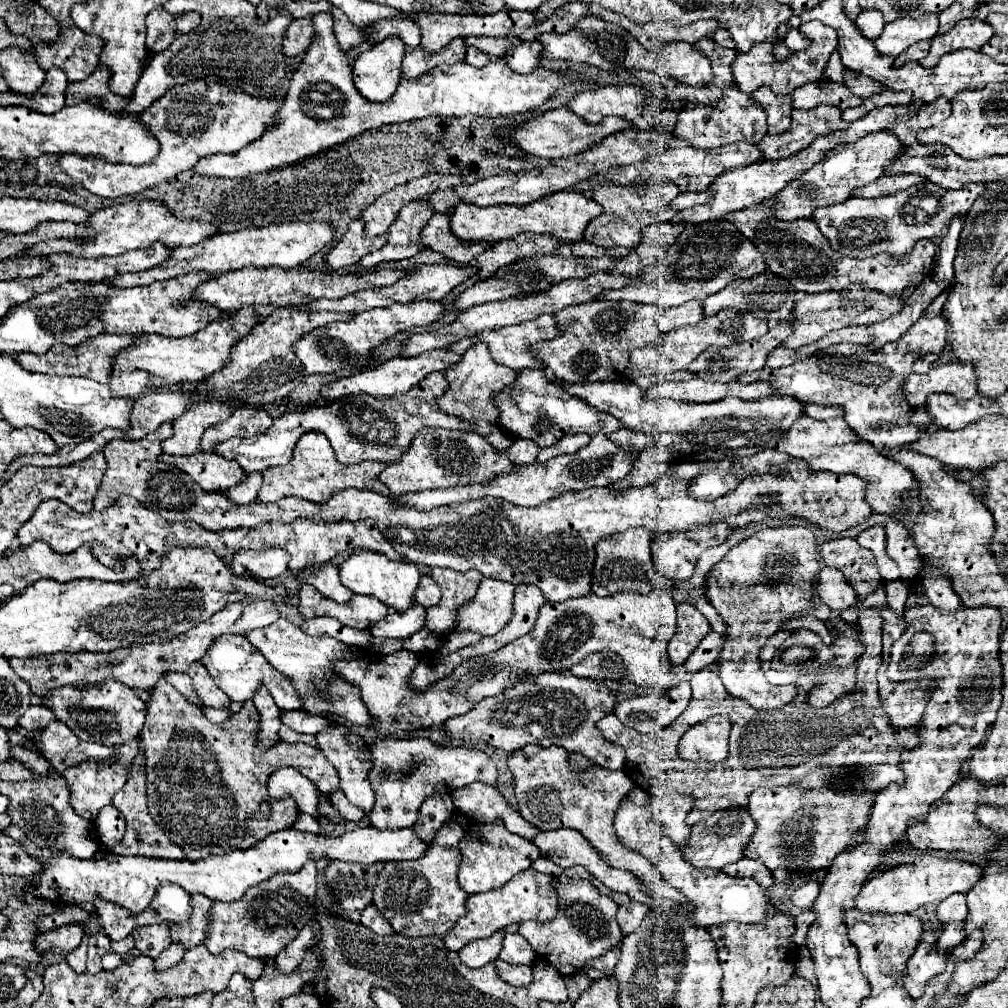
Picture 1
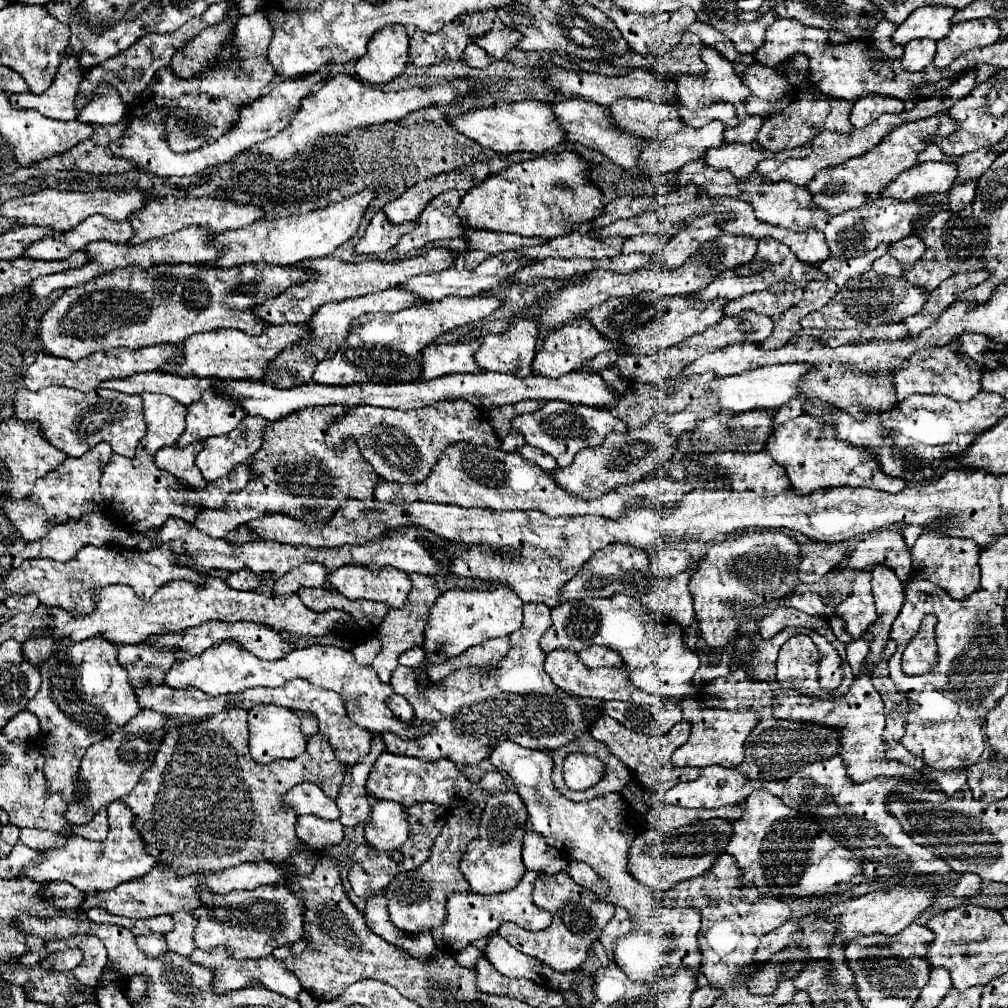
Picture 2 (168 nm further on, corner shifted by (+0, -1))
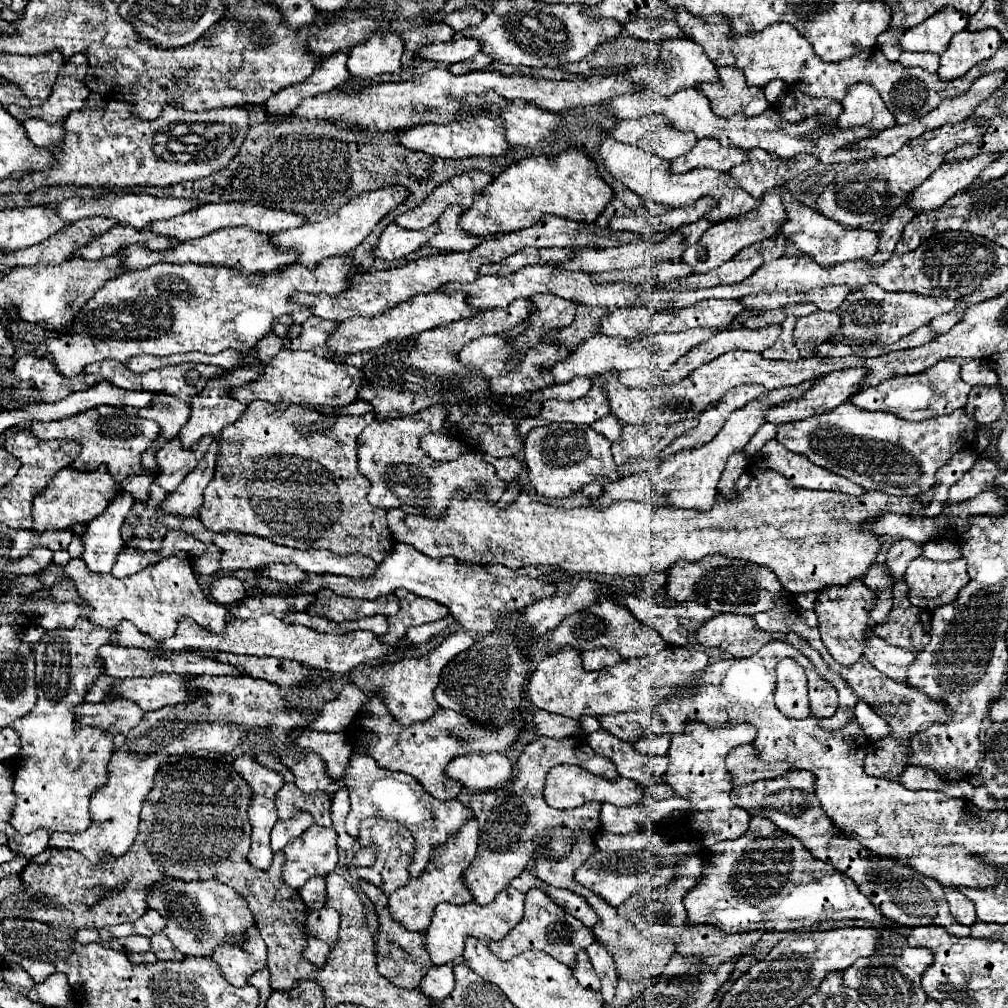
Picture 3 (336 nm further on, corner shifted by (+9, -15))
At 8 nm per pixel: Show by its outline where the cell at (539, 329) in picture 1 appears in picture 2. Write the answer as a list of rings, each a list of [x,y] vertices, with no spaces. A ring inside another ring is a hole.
[[[578,317],[572,325],[566,325],[562,329],[556,329],[554,333],[546,335],[542,341],[542,349],[536,353],[532,363],[532,373],[546,375],[546,377],[560,377],[570,371],[578,371],[586,361],[596,357],[604,351],[618,351],[622,349],[622,341],[610,341],[604,335],[600,335],[594,325],[586,317]]]

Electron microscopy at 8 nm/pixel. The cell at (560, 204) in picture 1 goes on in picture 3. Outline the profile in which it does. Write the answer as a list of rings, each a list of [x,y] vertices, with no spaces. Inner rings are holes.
[[[569,149],[559,155],[539,155],[509,165],[489,183],[489,187],[475,195],[473,205],[461,215],[459,225],[469,235],[487,237],[529,227],[533,225],[533,215],[557,215],[575,219],[577,223],[593,223],[611,199],[611,187],[601,179],[595,163],[585,155],[585,151]]]

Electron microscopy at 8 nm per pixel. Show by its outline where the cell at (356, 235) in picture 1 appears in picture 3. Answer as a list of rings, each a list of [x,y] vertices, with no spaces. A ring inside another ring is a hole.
[[[391,223],[379,235],[379,241],[373,247],[371,255],[377,259],[383,259],[383,261],[401,259],[401,257],[421,249],[427,243],[427,239],[433,237],[435,233],[437,233],[437,225],[429,225],[421,231],[409,231],[409,229],[401,229],[399,225]]]

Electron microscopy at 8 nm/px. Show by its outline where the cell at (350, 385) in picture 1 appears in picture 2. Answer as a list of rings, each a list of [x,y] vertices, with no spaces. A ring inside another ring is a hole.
[[[482,339],[430,345],[422,357],[422,379],[434,379],[450,373],[482,373],[482,367],[474,359],[480,345]]]

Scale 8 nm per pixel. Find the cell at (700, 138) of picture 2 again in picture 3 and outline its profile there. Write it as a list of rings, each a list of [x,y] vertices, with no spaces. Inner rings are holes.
[[[699,139],[693,151],[673,159],[669,165],[675,173],[685,173],[691,169],[707,167],[715,171],[729,171],[731,167],[747,161],[745,151],[737,147],[723,147],[715,139]]]

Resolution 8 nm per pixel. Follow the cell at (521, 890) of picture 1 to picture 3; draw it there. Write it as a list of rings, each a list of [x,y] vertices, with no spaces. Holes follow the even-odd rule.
[[[507,887],[497,895],[497,899],[489,905],[477,905],[477,903],[465,903],[465,905],[451,905],[451,903],[439,903],[433,913],[433,921],[427,929],[427,953],[431,957],[433,965],[445,965],[451,963],[455,957],[463,955],[465,939],[477,937],[483,943],[503,939],[519,921],[523,915],[523,893]]]

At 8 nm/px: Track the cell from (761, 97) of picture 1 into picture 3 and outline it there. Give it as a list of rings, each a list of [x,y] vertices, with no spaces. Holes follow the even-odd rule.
[[[719,67],[719,79],[723,83],[723,87],[719,85],[701,85],[701,91],[709,97],[711,101],[711,109],[715,111],[717,117],[733,117],[733,115],[761,115],[763,111],[767,111],[767,107],[771,105],[765,95],[763,95],[763,89],[761,87],[751,87],[747,85],[745,81],[745,75],[741,69],[737,67]]]

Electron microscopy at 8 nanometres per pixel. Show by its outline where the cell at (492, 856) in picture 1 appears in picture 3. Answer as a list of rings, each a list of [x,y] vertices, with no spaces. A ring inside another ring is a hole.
[[[539,737],[531,741],[517,759],[515,779],[491,793],[475,793],[469,801],[471,811],[479,821],[479,845],[477,857],[463,873],[463,883],[473,895],[473,901],[479,905],[491,903],[499,891],[509,887],[511,879],[517,877],[533,859],[537,847],[545,847],[555,859],[565,857],[573,843],[573,831],[585,829],[591,835],[599,833],[599,811],[601,803],[585,803],[577,809],[553,809],[545,803],[543,785],[549,769],[561,763],[579,761],[583,767],[599,767],[601,777],[615,779],[617,767],[607,757],[595,753],[585,737],[567,737],[567,739],[549,739]]]

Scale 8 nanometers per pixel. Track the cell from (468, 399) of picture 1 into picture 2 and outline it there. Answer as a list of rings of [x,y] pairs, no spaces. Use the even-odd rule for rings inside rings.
[[[518,317],[504,333],[490,333],[484,337],[482,347],[476,353],[476,361],[484,371],[514,373],[516,377],[526,377],[532,373],[530,369],[538,339],[538,321]]]

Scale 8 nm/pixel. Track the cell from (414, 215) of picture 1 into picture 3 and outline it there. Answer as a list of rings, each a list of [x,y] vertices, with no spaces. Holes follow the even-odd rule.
[[[449,205],[443,211],[441,219],[437,221],[439,233],[433,239],[429,239],[427,247],[435,247],[441,251],[469,251],[469,249],[477,247],[483,239],[461,231],[461,227],[459,227],[461,213],[463,213],[461,205]]]

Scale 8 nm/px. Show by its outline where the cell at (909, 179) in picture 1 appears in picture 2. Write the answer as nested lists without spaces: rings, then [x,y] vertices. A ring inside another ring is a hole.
[[[920,163],[914,169],[904,171],[882,197],[910,201],[924,195],[946,195],[954,185],[956,173],[956,163]]]

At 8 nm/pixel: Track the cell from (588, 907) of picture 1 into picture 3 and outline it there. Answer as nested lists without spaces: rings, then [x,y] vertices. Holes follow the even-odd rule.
[[[529,889],[525,893],[525,915],[523,915],[523,919],[515,925],[515,929],[509,931],[509,935],[505,939],[491,941],[487,947],[503,961],[509,961],[511,957],[515,957],[523,951],[539,949],[539,951],[545,951],[547,955],[551,955],[553,959],[565,963],[567,967],[575,969],[577,951],[583,951],[593,941],[595,941],[595,935],[589,927],[585,927],[579,919],[575,919],[573,915],[563,911],[559,905],[555,905],[541,889]]]

